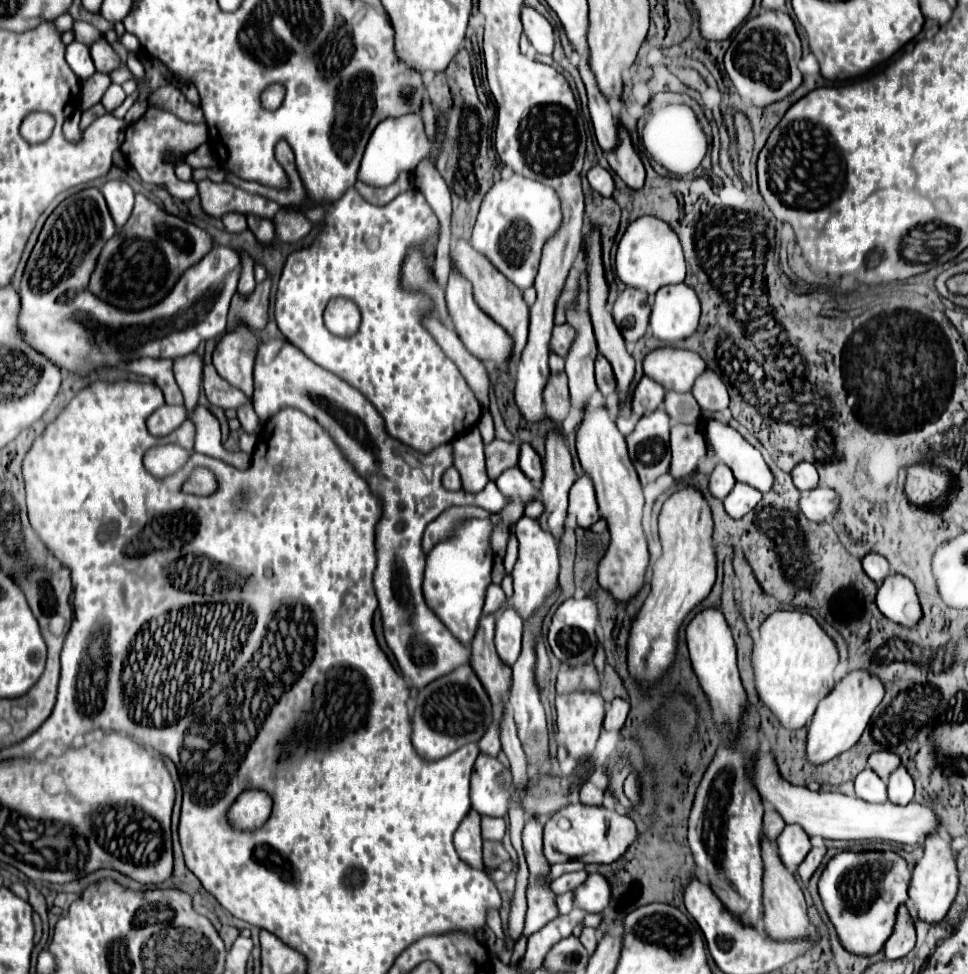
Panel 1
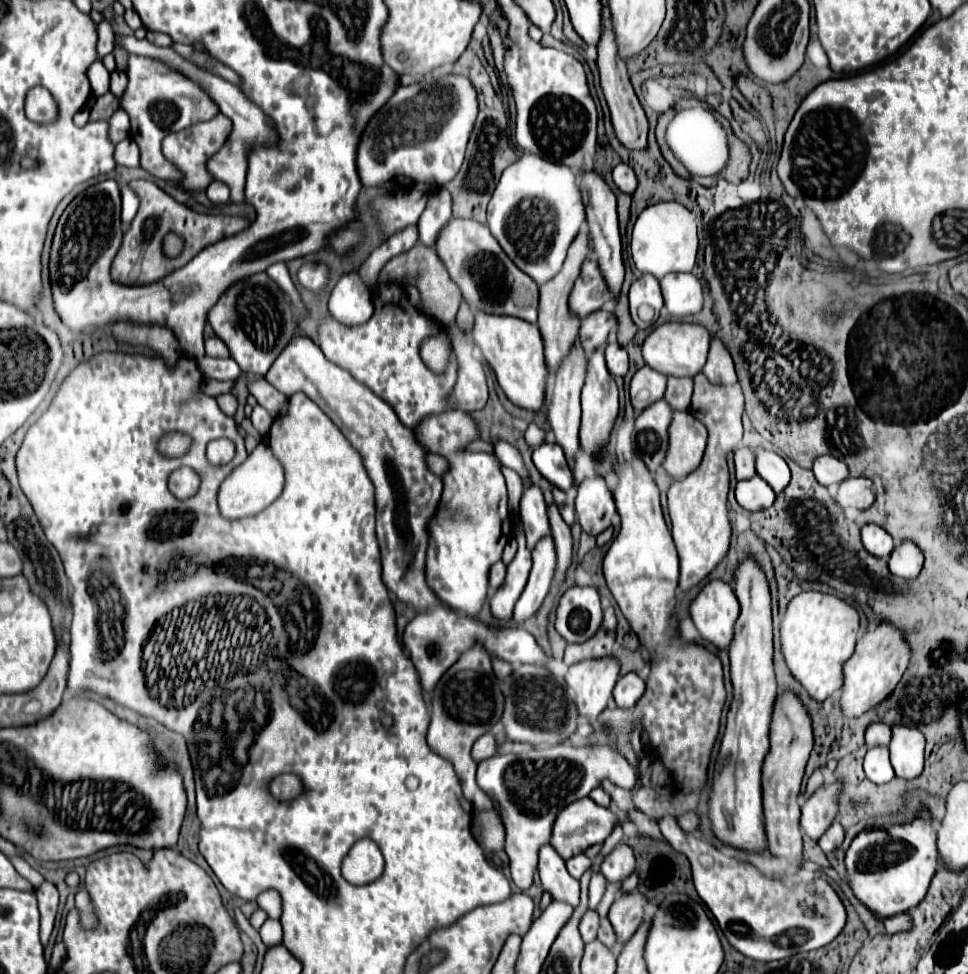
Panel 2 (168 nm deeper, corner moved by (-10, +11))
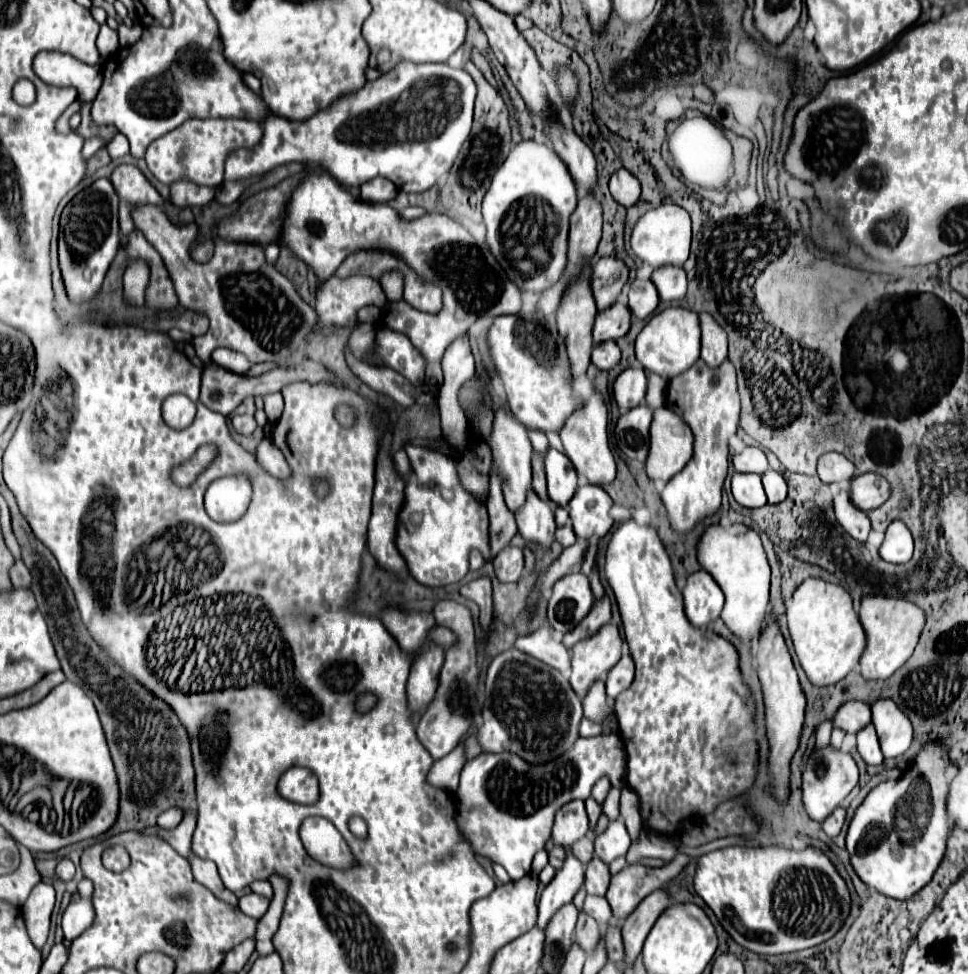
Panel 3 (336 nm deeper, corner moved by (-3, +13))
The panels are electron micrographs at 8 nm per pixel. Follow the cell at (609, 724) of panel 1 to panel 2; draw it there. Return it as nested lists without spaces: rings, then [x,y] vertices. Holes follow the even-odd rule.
[[[628,673],[618,679],[614,687],[614,701],[620,709],[632,709],[644,693],[644,681],[636,673]]]

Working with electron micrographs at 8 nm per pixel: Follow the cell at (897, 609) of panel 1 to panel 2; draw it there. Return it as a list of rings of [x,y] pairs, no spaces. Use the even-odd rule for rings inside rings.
[[[904,541],[900,547],[896,547],[888,561],[890,573],[896,577],[902,577],[906,581],[912,581],[920,575],[922,563],[924,563],[924,557],[912,541]]]

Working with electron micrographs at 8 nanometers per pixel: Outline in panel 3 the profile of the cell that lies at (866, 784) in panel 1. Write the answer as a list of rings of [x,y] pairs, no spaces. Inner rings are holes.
[[[871,723],[867,727],[863,727],[863,731],[857,733],[857,749],[859,749],[861,757],[865,759],[865,763],[869,763],[869,765],[883,763],[883,753],[881,753],[879,741],[877,741],[875,727]]]

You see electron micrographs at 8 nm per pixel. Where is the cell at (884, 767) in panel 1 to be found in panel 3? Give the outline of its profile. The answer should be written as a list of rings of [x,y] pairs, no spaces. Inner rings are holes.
[[[861,701],[843,703],[843,707],[839,707],[833,719],[833,725],[847,731],[849,735],[855,735],[867,723],[871,723],[871,709],[867,703],[861,703]]]

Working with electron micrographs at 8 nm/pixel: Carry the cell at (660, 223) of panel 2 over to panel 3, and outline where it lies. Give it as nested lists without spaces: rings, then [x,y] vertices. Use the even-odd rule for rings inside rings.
[[[661,205],[657,209],[647,211],[635,225],[631,235],[631,249],[641,259],[647,261],[651,267],[663,267],[663,265],[677,265],[681,267],[689,257],[689,245],[691,245],[691,219],[689,213],[679,205]]]

